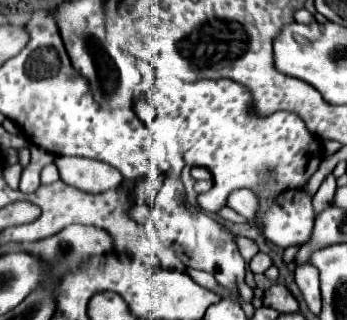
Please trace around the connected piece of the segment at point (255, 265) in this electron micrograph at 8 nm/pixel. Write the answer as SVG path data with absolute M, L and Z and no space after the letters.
M257 253L257 255L251 259L249 269L251 269L253 273L265 273L271 265L273 265L273 263L271 263L271 257L269 257L269 255L265 255L265 253Z

